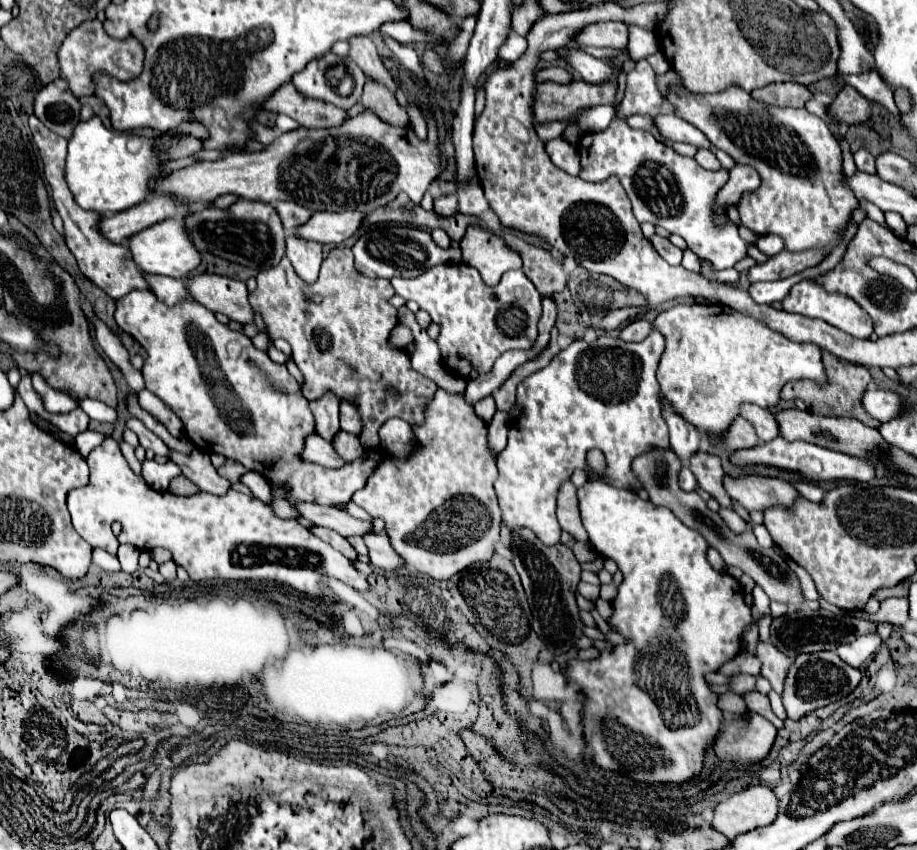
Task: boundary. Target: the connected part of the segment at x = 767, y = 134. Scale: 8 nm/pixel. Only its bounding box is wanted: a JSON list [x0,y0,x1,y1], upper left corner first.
[668,87,860,253]

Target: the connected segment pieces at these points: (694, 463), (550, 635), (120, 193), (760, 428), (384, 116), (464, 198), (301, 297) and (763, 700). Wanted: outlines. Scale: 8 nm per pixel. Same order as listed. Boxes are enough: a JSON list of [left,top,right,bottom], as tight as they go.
[[688,453,732,509],[512,529,582,655],[64,117,166,215],[740,405,780,443],[362,81,410,125],[458,177,488,215],[250,247,438,449],[743,692,783,729]]

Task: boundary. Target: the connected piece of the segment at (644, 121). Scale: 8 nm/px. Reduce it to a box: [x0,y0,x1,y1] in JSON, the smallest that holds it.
[626,115,660,139]

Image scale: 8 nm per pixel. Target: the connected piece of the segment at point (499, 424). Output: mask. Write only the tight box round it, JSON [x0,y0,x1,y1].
[488,411,510,455]

